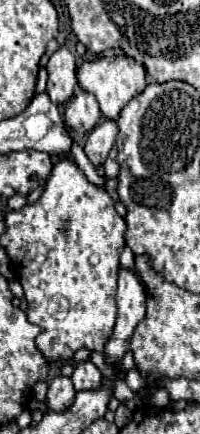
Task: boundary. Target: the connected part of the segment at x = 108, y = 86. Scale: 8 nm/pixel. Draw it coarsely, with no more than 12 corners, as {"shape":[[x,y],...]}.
{"shape":[[126,55],[84,61],[78,83],[106,119],[146,89],[146,71]]}

